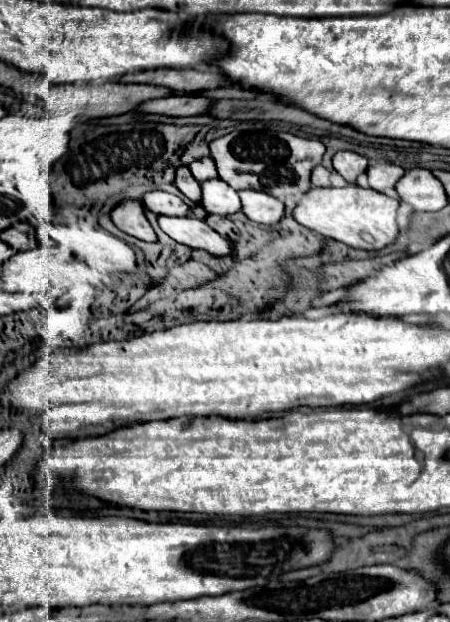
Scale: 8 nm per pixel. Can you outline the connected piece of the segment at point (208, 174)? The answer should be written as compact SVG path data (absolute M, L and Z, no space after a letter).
M201 157L201 159L197 159L197 161L193 161L191 165L189 165L189 169L191 169L191 173L195 175L195 179L197 181L209 181L209 179L215 179L215 177L219 177L217 175L217 167L215 167L215 161L211 159L211 157Z

